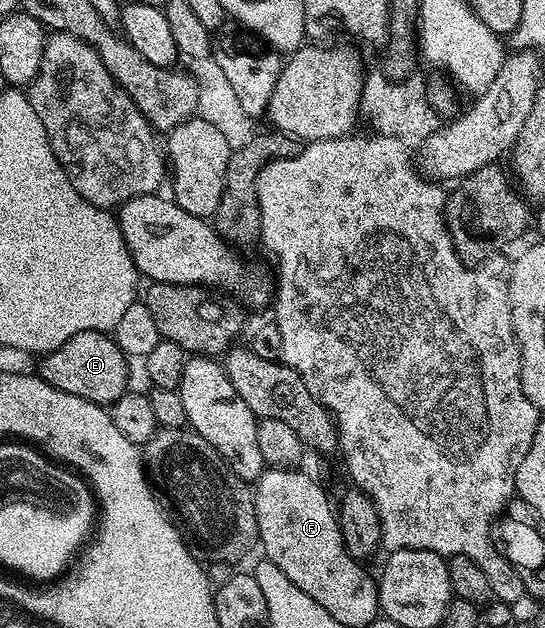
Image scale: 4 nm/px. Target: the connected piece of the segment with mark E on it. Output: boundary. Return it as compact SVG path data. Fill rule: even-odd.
M80 331L80 335L72 335L72 339L60 343L60 347L56 347L56 351L45 354L39 361L42 362L38 365L37 376L41 381L48 383L51 389L64 391L67 397L80 398L83 403L109 407L114 404L116 399L120 399L120 395L128 392L129 385L126 385L130 381L130 369L126 366L128 358L125 353L120 351L120 347L114 342L110 333Z

